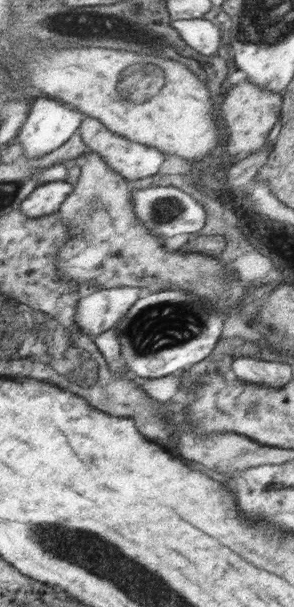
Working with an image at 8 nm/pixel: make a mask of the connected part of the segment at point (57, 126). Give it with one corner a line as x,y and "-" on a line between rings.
46,96
33,100
28,120
17,139
24,149
23,156
26,156
26,159
39,159
62,148
76,134
86,117
81,110
58,98

